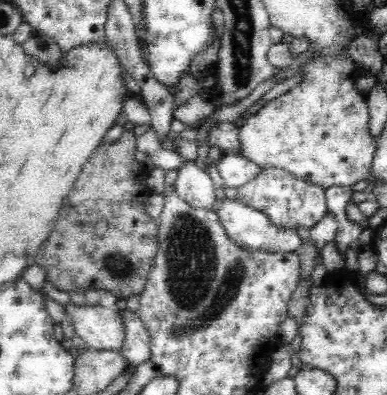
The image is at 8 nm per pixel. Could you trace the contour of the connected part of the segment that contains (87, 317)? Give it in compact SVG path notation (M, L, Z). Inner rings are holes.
M73 303L65 307L67 314L73 319L76 334L83 338L91 350L121 353L125 334L122 314L115 308L86 307L78 308Z

